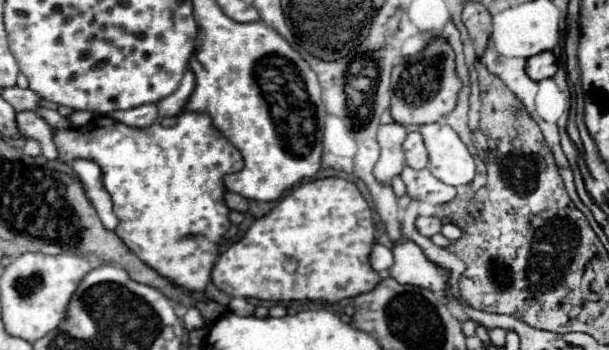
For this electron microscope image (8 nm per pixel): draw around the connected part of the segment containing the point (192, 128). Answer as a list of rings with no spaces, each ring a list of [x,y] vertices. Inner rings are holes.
[[[187,71],[179,89],[157,103],[159,119],[145,129],[127,127],[111,117],[99,115],[83,127],[67,129],[67,133],[55,133],[55,145],[59,149],[59,161],[71,163],[73,159],[83,157],[99,163],[105,189],[113,199],[113,213],[121,221],[117,225],[117,235],[145,265],[155,269],[161,277],[167,277],[171,283],[185,287],[187,291],[203,291],[219,255],[217,243],[231,227],[229,209],[223,203],[223,175],[239,171],[243,167],[243,157],[217,129],[213,129],[209,115],[184,109],[193,87],[195,77],[191,71]],[[167,116],[178,116],[175,126],[167,128],[161,125],[161,119]]]

